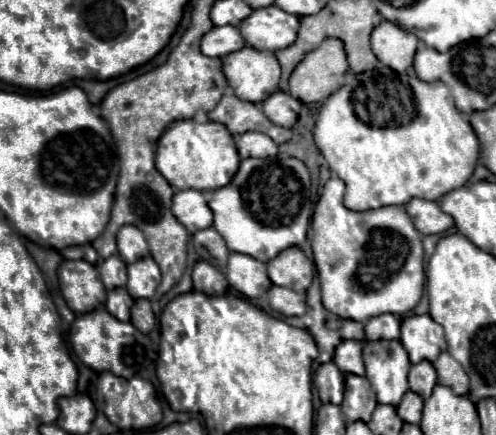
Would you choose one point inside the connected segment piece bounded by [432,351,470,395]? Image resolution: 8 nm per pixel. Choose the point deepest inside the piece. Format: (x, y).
(451, 374)

